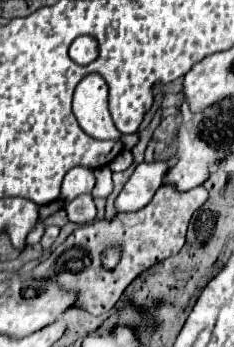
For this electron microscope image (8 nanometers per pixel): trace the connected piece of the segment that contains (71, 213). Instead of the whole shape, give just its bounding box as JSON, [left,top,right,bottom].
[65,193,97,225]

